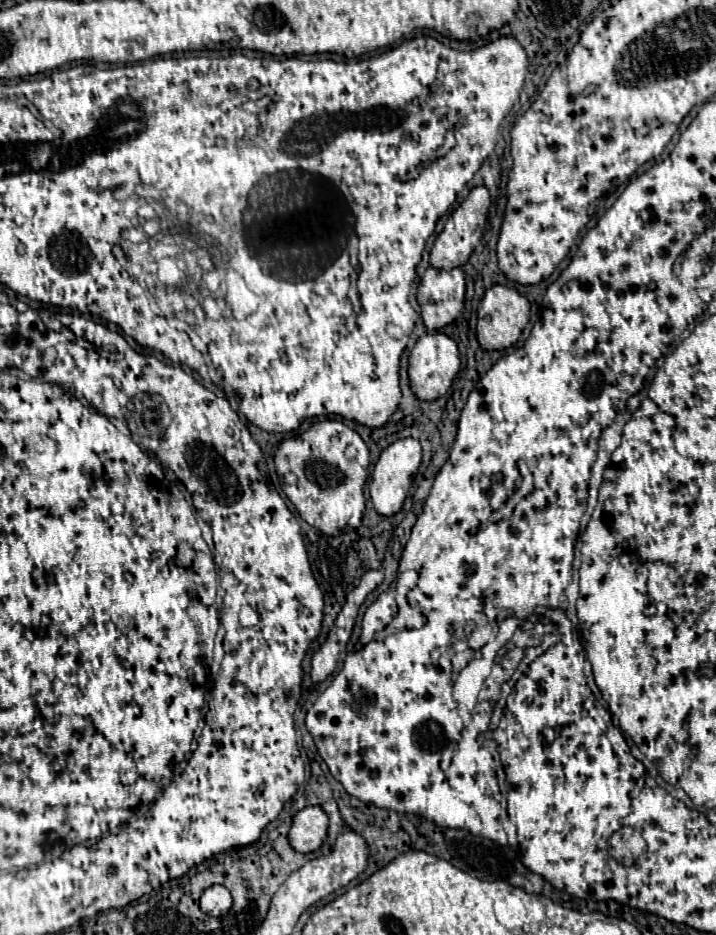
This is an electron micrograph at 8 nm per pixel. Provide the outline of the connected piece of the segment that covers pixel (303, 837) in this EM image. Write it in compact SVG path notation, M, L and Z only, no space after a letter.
M305 807L293 817L293 825L289 831L289 843L293 843L295 851L311 853L317 851L327 839L329 817L321 807Z

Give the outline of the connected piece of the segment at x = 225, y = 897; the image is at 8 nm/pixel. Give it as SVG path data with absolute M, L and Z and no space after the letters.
M211 885L201 895L201 911L211 917L223 917L231 909L231 893L223 885Z

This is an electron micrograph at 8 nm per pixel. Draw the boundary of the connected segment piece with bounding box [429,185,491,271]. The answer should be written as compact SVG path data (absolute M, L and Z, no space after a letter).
M473 187L469 197L449 215L445 229L437 235L431 255L429 255L429 263L435 269L453 269L453 267L461 267L467 263L471 251L475 249L475 245L479 243L483 231L485 231L485 221L489 215L489 207L491 207L491 195L487 191L487 187Z

